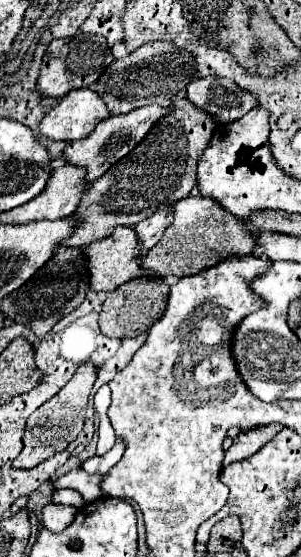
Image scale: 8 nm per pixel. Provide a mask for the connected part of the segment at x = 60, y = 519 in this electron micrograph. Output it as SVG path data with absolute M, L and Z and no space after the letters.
M51 503L47 507L43 507L41 514L43 516L43 525L54 533L59 533L68 527L75 515L77 508L68 505Z

